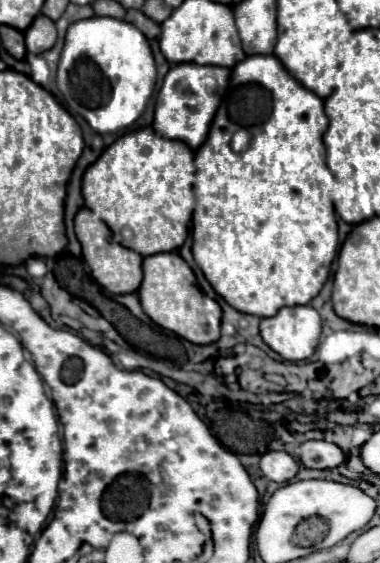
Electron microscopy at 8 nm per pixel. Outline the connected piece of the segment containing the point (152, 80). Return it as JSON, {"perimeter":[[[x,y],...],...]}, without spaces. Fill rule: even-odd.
{"perimeter":[[[80,19],[66,31],[56,83],[68,111],[82,115],[94,131],[122,131],[142,115],[156,85],[156,63],[150,43],[138,27],[124,19]]]}

